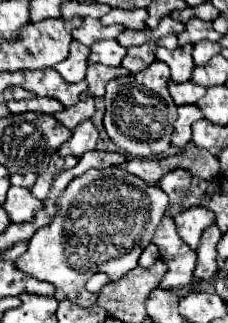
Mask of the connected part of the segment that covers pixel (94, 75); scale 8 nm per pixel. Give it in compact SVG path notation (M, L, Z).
M88 65L88 71L86 71L86 83L88 83L88 93L92 97L104 97L104 87L110 79L116 79L116 77L122 77L126 75L128 71L122 69L122 67L106 67L106 65Z

